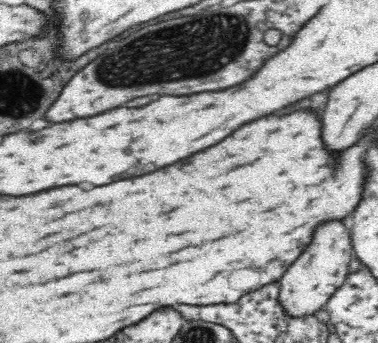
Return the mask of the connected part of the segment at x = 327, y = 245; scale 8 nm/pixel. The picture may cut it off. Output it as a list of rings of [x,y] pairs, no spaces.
[[[339,221],[321,225],[315,231],[315,243],[305,249],[303,257],[299,257],[279,281],[279,307],[283,313],[291,319],[305,319],[315,317],[315,311],[319,309],[327,309],[331,297],[347,283],[351,259],[355,259],[355,251],[349,229]]]

